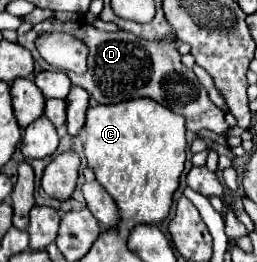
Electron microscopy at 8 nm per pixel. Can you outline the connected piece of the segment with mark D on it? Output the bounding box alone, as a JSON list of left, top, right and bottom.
[17,18,230,136]

